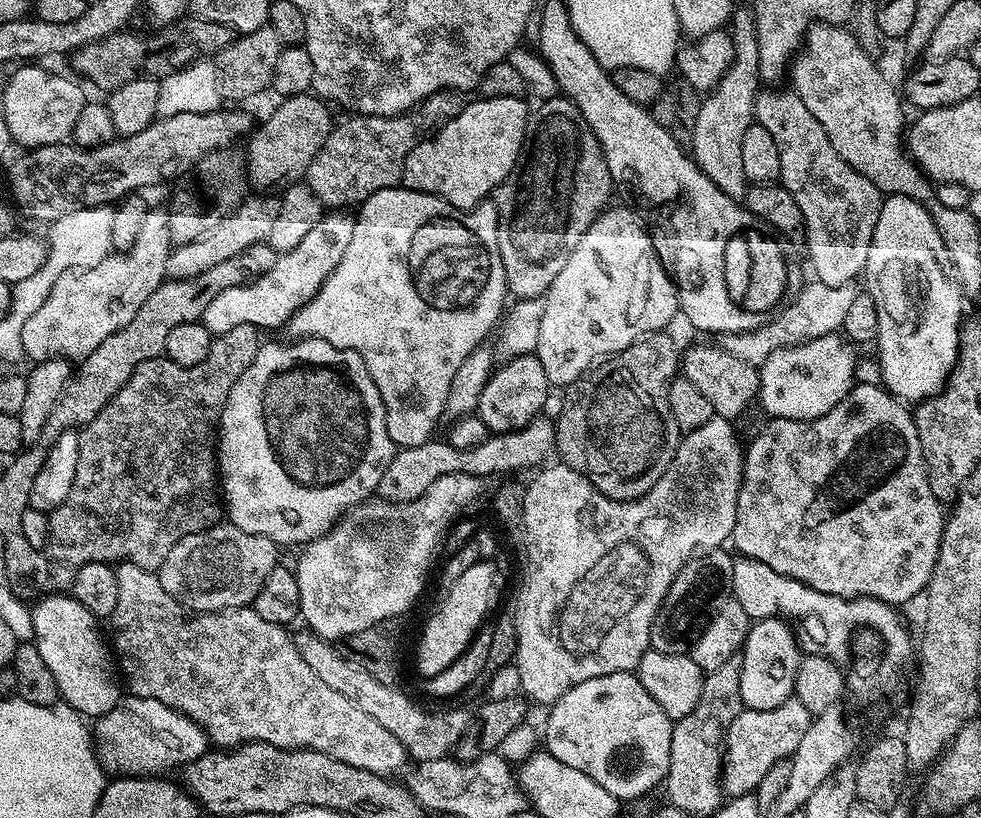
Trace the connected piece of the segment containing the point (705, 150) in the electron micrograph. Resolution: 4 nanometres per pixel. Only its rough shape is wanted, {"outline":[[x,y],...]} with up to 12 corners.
{"outline":[[733,11],[734,62],[700,101],[690,155],[743,201],[742,138],[762,88],[756,17]]}

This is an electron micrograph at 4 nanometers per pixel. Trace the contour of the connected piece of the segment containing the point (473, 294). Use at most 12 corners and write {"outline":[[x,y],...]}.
{"outline":[[397,186],[292,338],[358,353],[397,449],[433,439],[510,293],[496,201]]}

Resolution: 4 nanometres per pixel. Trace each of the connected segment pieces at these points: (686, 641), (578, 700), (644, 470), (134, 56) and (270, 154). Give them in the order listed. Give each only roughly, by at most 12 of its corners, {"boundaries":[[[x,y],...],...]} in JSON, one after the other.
{"boundaries":[[[731,551],[693,556],[650,626],[651,651],[685,654],[732,596]],[[632,672],[547,709],[546,751],[621,802],[668,778],[673,720]],[[650,332],[567,385],[555,455],[637,500],[681,442]],[[191,14],[121,30],[71,53],[111,90],[215,58],[232,29]],[[315,94],[289,96],[246,140],[248,183],[303,181],[334,127]]]}

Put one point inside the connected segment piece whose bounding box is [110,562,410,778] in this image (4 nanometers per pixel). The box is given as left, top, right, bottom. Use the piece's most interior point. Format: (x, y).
(241, 678)

